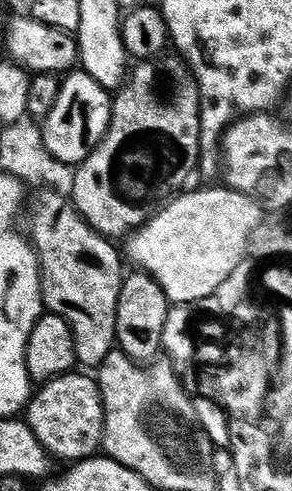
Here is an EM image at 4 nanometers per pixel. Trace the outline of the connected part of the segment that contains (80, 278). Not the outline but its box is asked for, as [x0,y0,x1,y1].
[35,206,123,369]

